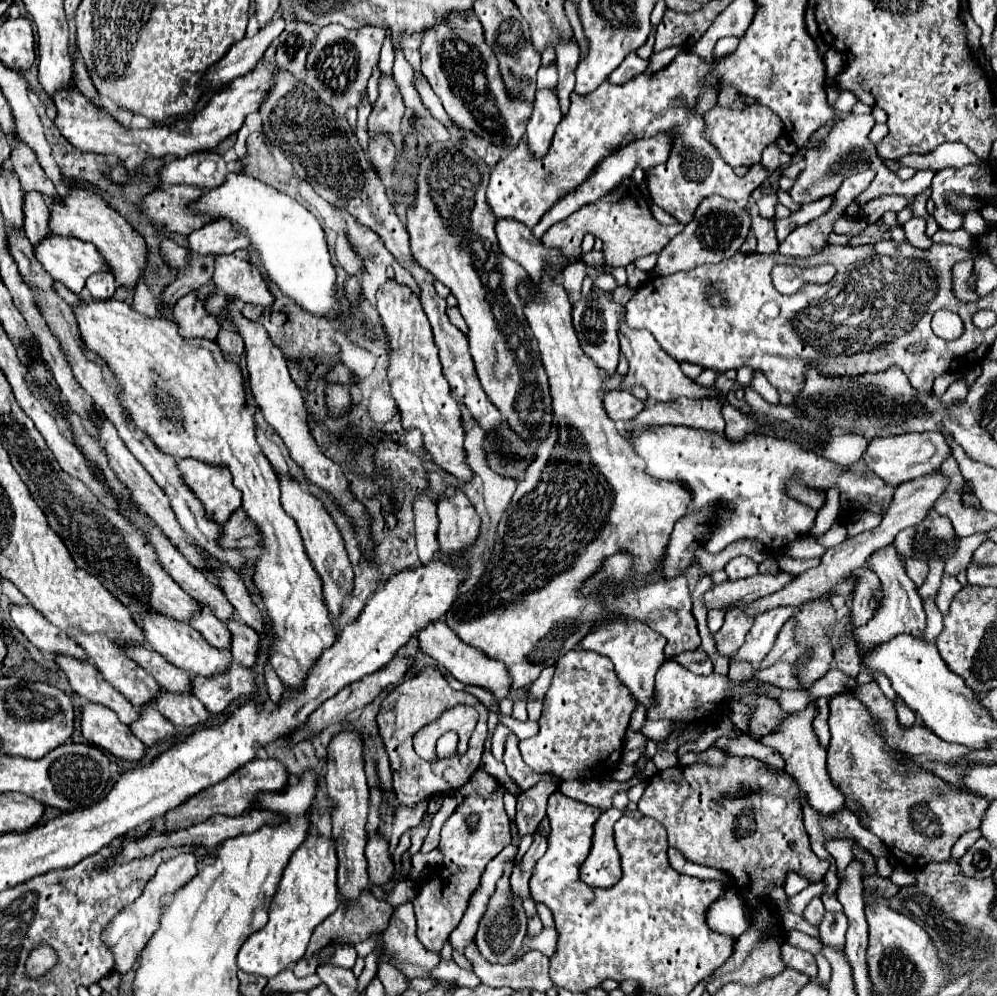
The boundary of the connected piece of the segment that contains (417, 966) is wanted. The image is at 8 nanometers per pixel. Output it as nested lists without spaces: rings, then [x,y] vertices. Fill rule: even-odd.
[[[404,903],[404,905],[400,905],[400,907],[394,909],[394,915],[390,919],[390,925],[384,931],[384,953],[392,955],[394,965],[398,969],[402,969],[402,973],[406,977],[428,977],[430,969],[438,965],[440,955],[430,953],[428,949],[424,949],[424,945],[416,937],[416,917],[414,917],[412,903]]]

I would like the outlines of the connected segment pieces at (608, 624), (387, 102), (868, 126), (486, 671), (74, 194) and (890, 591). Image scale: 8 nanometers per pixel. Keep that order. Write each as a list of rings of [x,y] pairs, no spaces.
[[[610,617],[596,631],[586,635],[580,641],[582,649],[586,651],[596,651],[614,663],[614,671],[618,673],[618,679],[630,689],[630,693],[646,707],[654,705],[654,675],[658,667],[664,661],[664,637],[658,635],[654,629],[640,621],[626,621],[620,617]]]
[[[380,75],[380,87],[378,87],[378,101],[374,103],[374,109],[368,117],[370,131],[388,131],[396,133],[400,131],[400,121],[404,117],[404,101],[402,93],[394,83],[392,75]]]
[[[846,115],[842,119],[836,119],[828,137],[822,139],[818,145],[810,147],[804,155],[806,167],[800,171],[798,179],[794,181],[792,189],[788,191],[790,197],[796,203],[810,203],[818,201],[826,195],[832,195],[838,191],[842,181],[850,177],[852,173],[864,171],[864,169],[874,169],[876,163],[882,163],[882,159],[876,153],[876,145],[868,139],[868,133],[874,127],[874,117],[872,115]]]
[[[442,621],[430,623],[418,633],[418,639],[420,639],[420,649],[432,659],[436,659],[440,665],[444,665],[448,673],[452,673],[452,677],[462,681],[464,685],[478,685],[490,691],[496,701],[502,701],[510,693],[510,673],[506,673],[506,667],[502,665],[502,661],[494,661],[486,657],[480,649],[466,645],[446,623]]]
[[[72,187],[70,195],[62,201],[50,203],[50,229],[58,235],[70,235],[78,237],[80,241],[94,243],[96,249],[104,255],[104,259],[114,267],[114,277],[124,287],[134,287],[140,273],[146,267],[146,243],[142,235],[134,233],[134,229],[128,225],[128,221],[118,215],[114,209],[110,209],[102,197],[90,189]]]
[[[890,543],[886,545],[884,549],[878,549],[874,551],[866,565],[880,577],[882,581],[882,601],[880,601],[880,607],[878,607],[878,613],[874,615],[872,621],[868,621],[866,625],[862,627],[856,627],[854,629],[854,637],[856,637],[856,643],[862,647],[862,649],[872,649],[880,643],[886,643],[890,641],[892,637],[900,635],[900,633],[910,633],[914,637],[922,637],[924,633],[924,627],[926,627],[926,615],[924,615],[924,609],[922,609],[922,599],[916,591],[916,585],[914,581],[906,575],[906,569],[904,569],[904,561],[902,557],[898,555],[896,547]]]

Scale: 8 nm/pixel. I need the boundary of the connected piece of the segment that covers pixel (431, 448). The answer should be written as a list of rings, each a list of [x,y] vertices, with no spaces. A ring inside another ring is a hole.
[[[386,281],[380,289],[382,293],[376,293],[376,299],[388,341],[388,383],[400,409],[402,427],[406,431],[418,429],[422,433],[422,447],[432,461],[458,481],[468,483],[474,473],[466,461],[462,413],[442,373],[438,347],[434,345],[434,335],[422,303],[408,287],[398,285],[396,281]]]

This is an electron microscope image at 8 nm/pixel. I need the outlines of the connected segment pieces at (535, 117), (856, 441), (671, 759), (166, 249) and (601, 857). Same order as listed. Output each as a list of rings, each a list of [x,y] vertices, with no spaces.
[[[548,89],[536,91],[534,111],[526,127],[526,143],[534,157],[544,157],[548,153],[558,121],[562,121],[562,113],[556,93]]]
[[[846,433],[846,435],[838,435],[838,437],[830,435],[830,439],[820,447],[820,451],[826,459],[830,459],[838,467],[846,469],[862,457],[866,447],[868,447],[866,437],[860,437],[858,433]]]
[[[659,750],[652,758],[656,768],[659,771],[665,770],[670,767],[675,767],[679,764],[679,760],[675,753],[668,753]]]
[[[164,241],[162,243],[162,255],[164,255],[164,259],[172,265],[172,267],[180,267],[180,269],[186,269],[186,265],[188,265],[188,261],[186,261],[186,249],[184,247],[180,247],[180,245],[176,245],[174,241]]]
[[[608,809],[600,815],[596,827],[594,827],[594,847],[582,865],[582,881],[590,887],[612,887],[620,881],[622,869],[620,869],[620,855],[614,845],[612,827],[622,817],[622,811]]]

